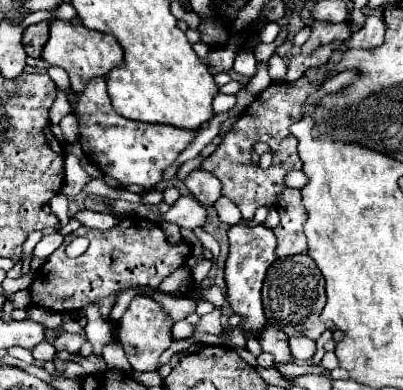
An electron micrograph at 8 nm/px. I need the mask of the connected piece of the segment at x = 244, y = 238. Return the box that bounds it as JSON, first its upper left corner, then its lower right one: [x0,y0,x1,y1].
[224,224,276,338]

